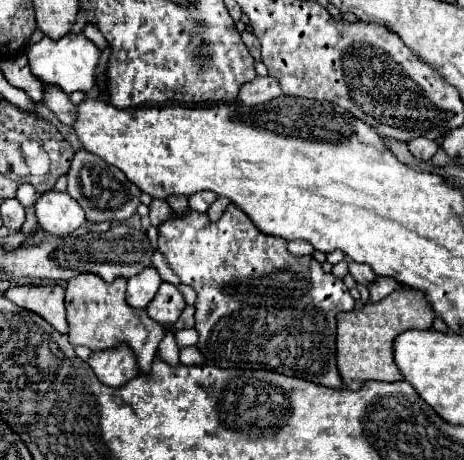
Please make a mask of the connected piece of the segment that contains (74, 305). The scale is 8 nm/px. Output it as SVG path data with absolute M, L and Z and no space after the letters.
M80 274L68 280L66 284L66 314L68 314L68 340L72 346L88 346L90 350L108 350L118 344L126 344L138 362L138 370L148 374L152 360L156 358L158 344L164 338L164 328L148 318L146 310L128 308L126 300L126 280L116 278L112 284L106 284L100 276Z

